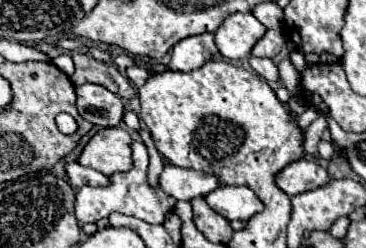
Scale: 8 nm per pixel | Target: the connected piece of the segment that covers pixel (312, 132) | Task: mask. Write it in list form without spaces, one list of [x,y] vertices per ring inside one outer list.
[[[319,117],[317,121],[313,121],[307,129],[305,129],[305,151],[307,151],[307,155],[319,155],[317,153],[317,143],[319,143],[319,139],[321,139],[321,133],[325,131],[325,127],[327,127],[327,121],[325,121],[325,117]]]

